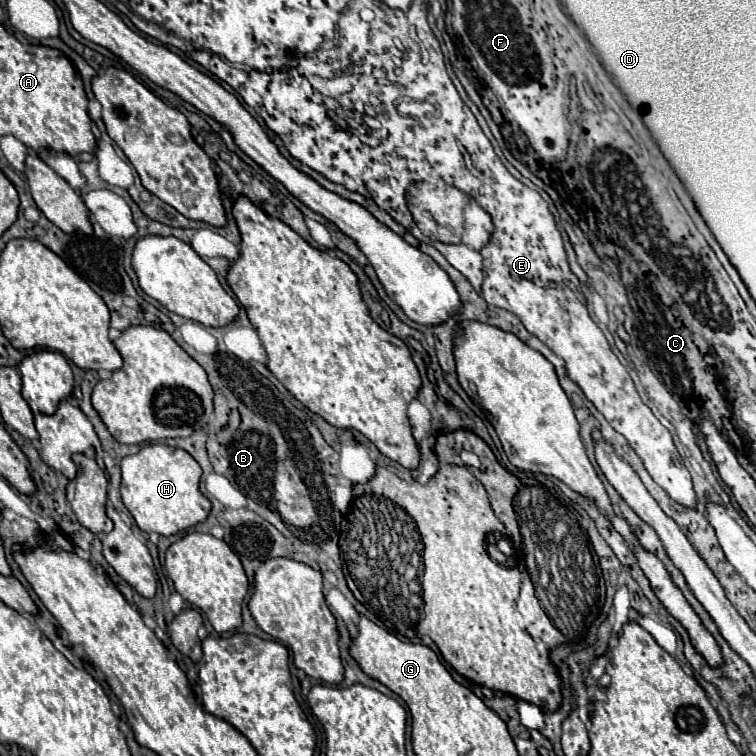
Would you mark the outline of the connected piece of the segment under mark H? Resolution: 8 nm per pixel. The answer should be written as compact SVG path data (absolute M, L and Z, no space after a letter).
M148 444L122 460L122 502L140 530L172 536L204 522L212 510L210 500L200 492L200 476L200 464L186 450L166 444Z

